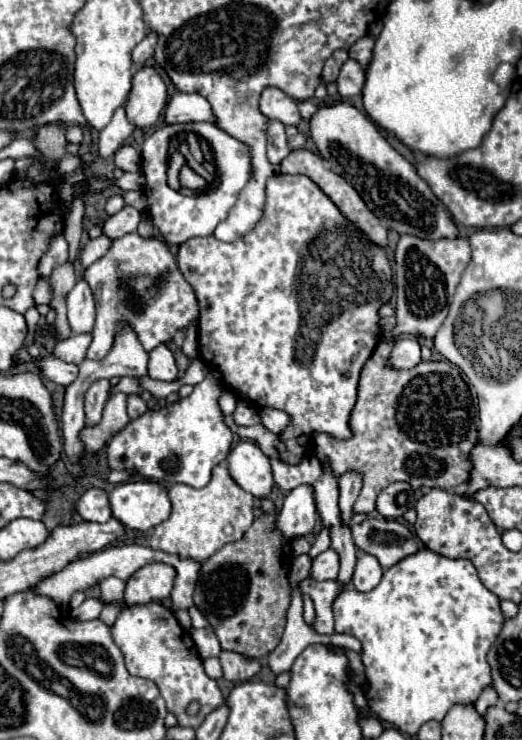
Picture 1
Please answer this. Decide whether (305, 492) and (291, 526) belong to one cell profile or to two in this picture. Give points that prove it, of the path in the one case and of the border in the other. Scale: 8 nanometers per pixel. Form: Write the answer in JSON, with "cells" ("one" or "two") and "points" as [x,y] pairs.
{"cells":"one","points":[[287,513]]}

